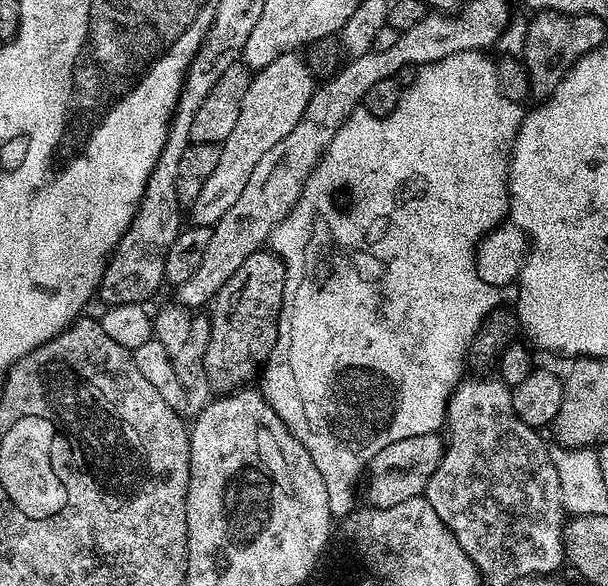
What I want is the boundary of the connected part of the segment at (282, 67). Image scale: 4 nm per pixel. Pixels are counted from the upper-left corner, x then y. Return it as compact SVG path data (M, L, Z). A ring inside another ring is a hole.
M299 54L280 55L269 66L259 69L250 79L242 107L230 135L220 145L219 160L213 173L202 184L198 196L188 206L189 223L193 227L215 227L222 215L238 202L251 171L267 150L290 134L301 120L316 89L316 80L307 61ZM300 56L300 57L299 57Z

